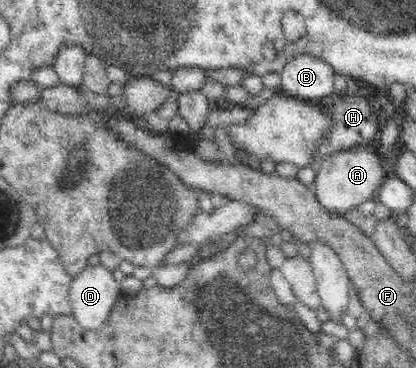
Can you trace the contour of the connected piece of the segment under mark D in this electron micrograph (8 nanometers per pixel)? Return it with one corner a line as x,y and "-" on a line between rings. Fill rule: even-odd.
90,264
72,277
68,288
70,314
85,330
96,329
107,315
122,290
106,266

